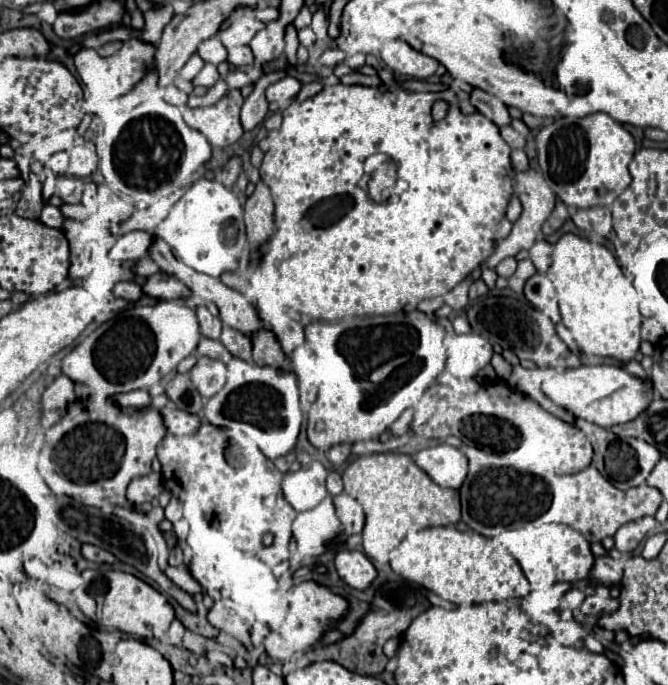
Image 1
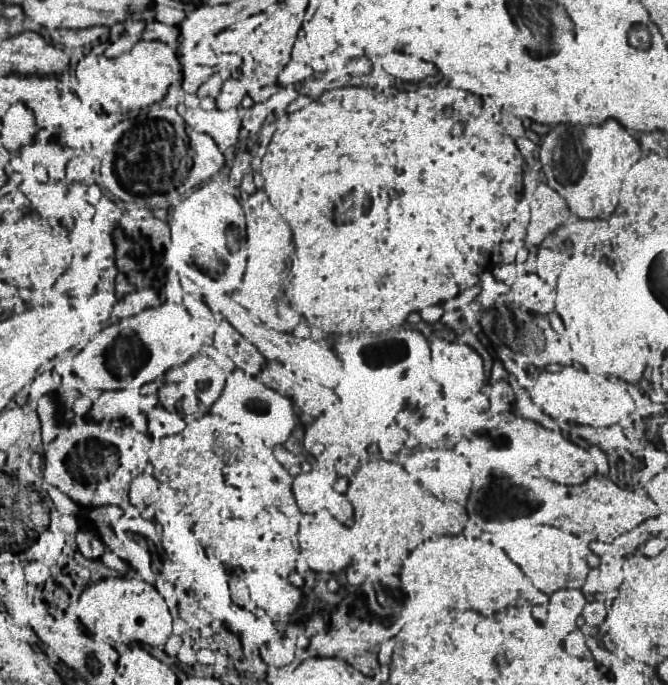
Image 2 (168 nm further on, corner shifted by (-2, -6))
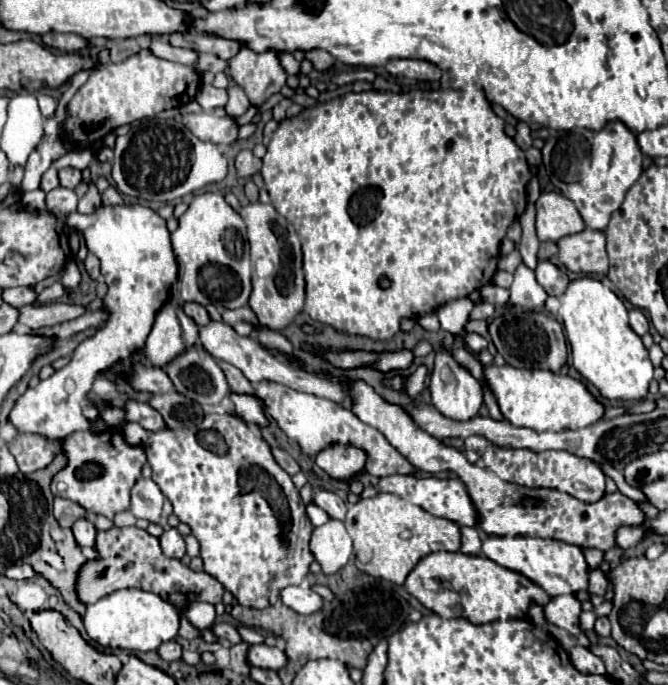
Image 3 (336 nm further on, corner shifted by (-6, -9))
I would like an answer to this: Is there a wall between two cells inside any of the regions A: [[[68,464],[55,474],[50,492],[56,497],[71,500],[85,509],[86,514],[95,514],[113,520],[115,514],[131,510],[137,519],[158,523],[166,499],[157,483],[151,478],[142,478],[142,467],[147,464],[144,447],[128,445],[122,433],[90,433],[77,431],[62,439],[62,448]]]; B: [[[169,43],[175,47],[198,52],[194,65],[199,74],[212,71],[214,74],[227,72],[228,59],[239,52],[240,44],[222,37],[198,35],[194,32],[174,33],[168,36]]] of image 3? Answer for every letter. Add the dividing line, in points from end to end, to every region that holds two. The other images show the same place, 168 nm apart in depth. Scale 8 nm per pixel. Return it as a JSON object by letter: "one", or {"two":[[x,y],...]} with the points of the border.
{"A":{"two":[[141,478],[130,489],[130,509]]},"B":{"two":[[199,53],[201,51],[210,52],[227,60]]}}

